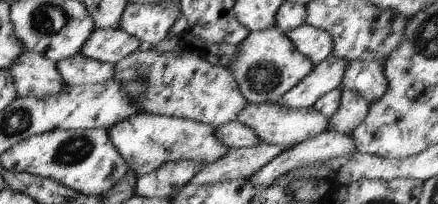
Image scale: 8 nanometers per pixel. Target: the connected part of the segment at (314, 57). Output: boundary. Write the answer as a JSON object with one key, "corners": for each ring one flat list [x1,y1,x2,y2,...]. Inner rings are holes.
{"corners":[[303,23,295,30,286,32,285,36,293,44,293,48,305,58,308,58,311,64,319,64,332,54,333,43,331,36,325,30,307,26]]}

